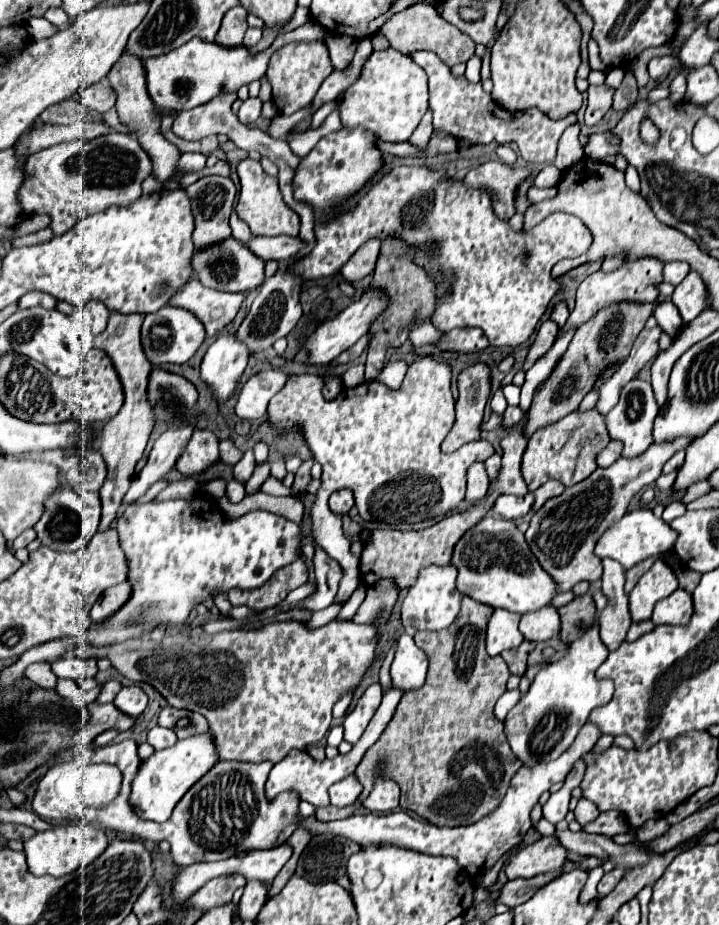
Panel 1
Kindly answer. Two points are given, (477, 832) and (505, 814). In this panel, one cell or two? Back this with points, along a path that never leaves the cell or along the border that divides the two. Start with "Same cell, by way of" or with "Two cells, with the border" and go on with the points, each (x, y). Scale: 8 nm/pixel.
Same cell, by way of (491, 823)

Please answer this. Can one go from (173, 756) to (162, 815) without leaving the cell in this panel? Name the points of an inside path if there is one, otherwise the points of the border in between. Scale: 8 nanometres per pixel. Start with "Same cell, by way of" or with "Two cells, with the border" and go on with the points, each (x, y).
Same cell, by way of (165, 782)

